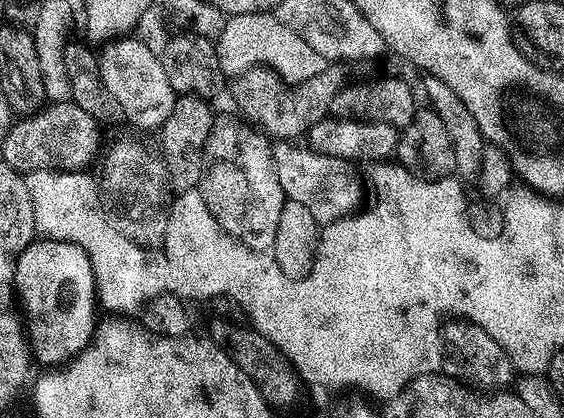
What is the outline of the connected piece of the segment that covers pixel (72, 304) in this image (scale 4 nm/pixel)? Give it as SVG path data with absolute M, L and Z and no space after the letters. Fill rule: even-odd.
M30 242L26 244L21 257L29 257L29 253L41 253L41 297L45 297L45 301L49 301L49 293L53 293L53 301L49 301L49 305L53 305L53 309L57 309L57 313L53 313L53 317L49 317L49 325L53 325L53 329L49 329L49 333L45 333L45 329L37 329L37 325L33 325L33 321L26 324L27 337L32 354L34 351L38 364L42 366L44 366L43 364L57 365L86 350L84 340L87 338L87 331L90 330L90 323L94 319L96 298L94 271L92 271L90 257L86 251L76 245ZM45 277L53 277L53 281L57 281L57 285L53 285L53 281L49 281L49 285L45 285Z

